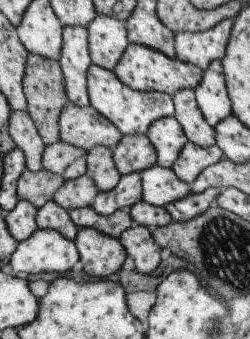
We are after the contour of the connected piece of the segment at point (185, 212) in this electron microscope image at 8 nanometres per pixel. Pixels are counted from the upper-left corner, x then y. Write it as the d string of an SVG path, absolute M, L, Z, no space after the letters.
M208 187L199 193L188 192L180 200L169 202L163 207L171 216L172 221L184 222L203 213L214 202L220 191L219 188Z

